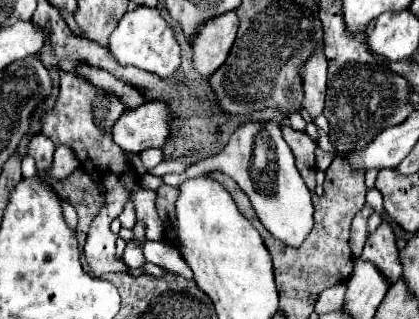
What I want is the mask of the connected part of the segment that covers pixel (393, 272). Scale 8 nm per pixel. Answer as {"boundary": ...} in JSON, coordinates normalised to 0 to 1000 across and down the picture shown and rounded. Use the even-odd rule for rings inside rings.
{"boundary":[[[912,696],[902,721],[878,740],[859,809],[888,821],[907,846],[907,859],[926,871],[931,890],[955,871],[955,821],[945,821],[950,777],[940,752],[940,721],[926,715],[926,696]]]}

